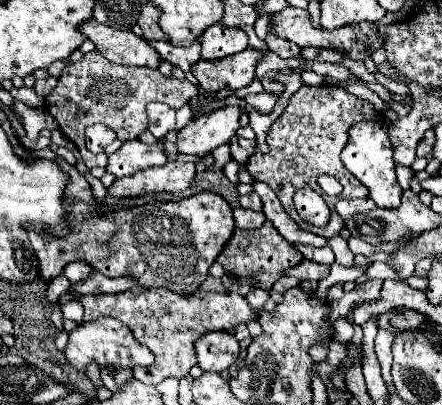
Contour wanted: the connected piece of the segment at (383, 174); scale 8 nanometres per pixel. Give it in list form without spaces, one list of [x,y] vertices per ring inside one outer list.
[[[366,119],[356,121],[348,131],[348,145],[342,151],[344,167],[370,189],[370,197],[378,207],[398,207],[402,197],[402,187],[398,185],[394,159],[392,159],[392,143],[388,139],[388,125],[382,119]]]

